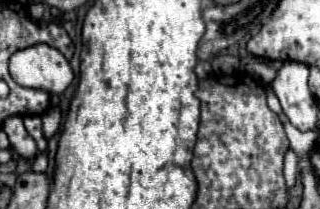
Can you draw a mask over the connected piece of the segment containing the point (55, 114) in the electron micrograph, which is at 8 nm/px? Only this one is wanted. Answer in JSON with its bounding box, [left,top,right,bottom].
[41,106,61,139]

